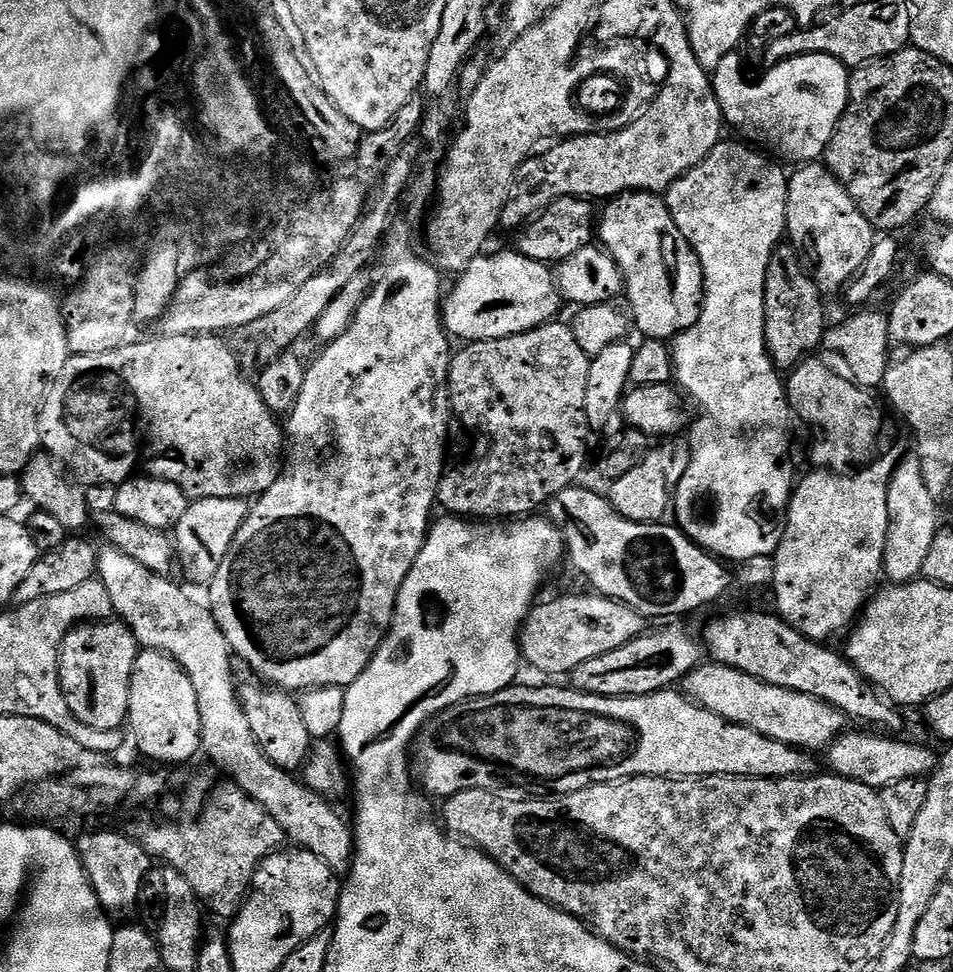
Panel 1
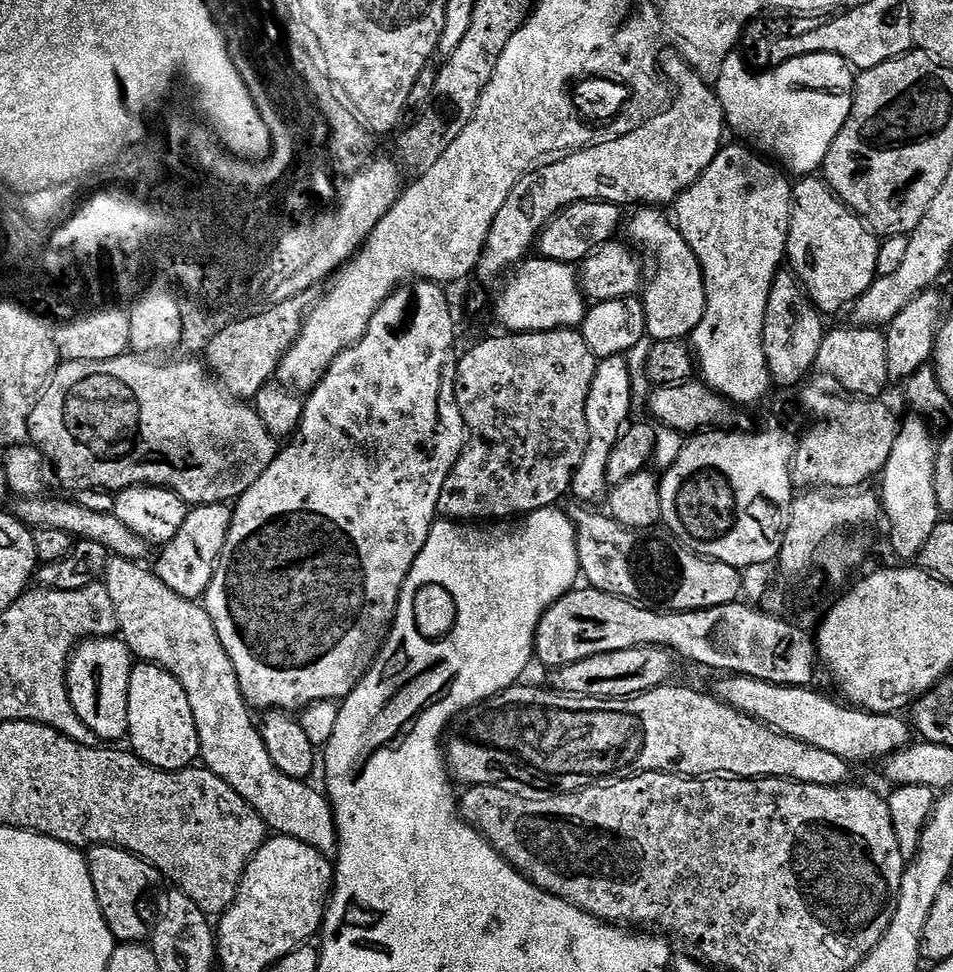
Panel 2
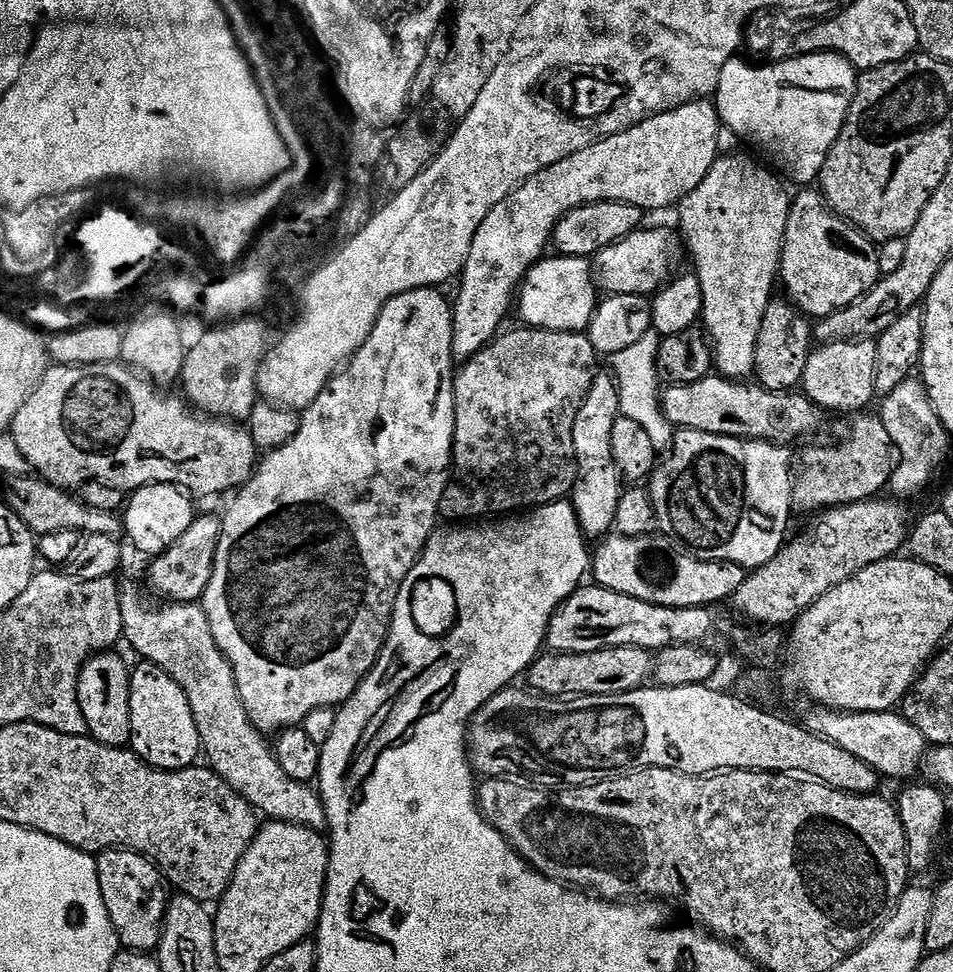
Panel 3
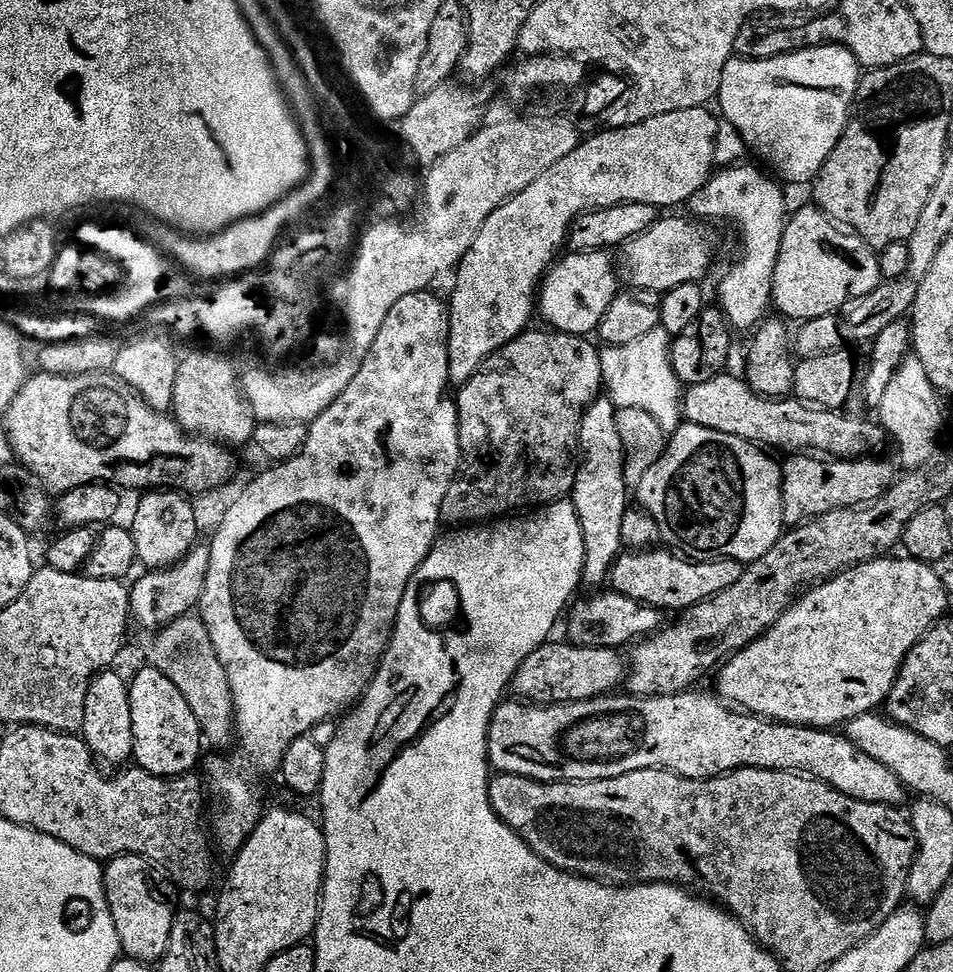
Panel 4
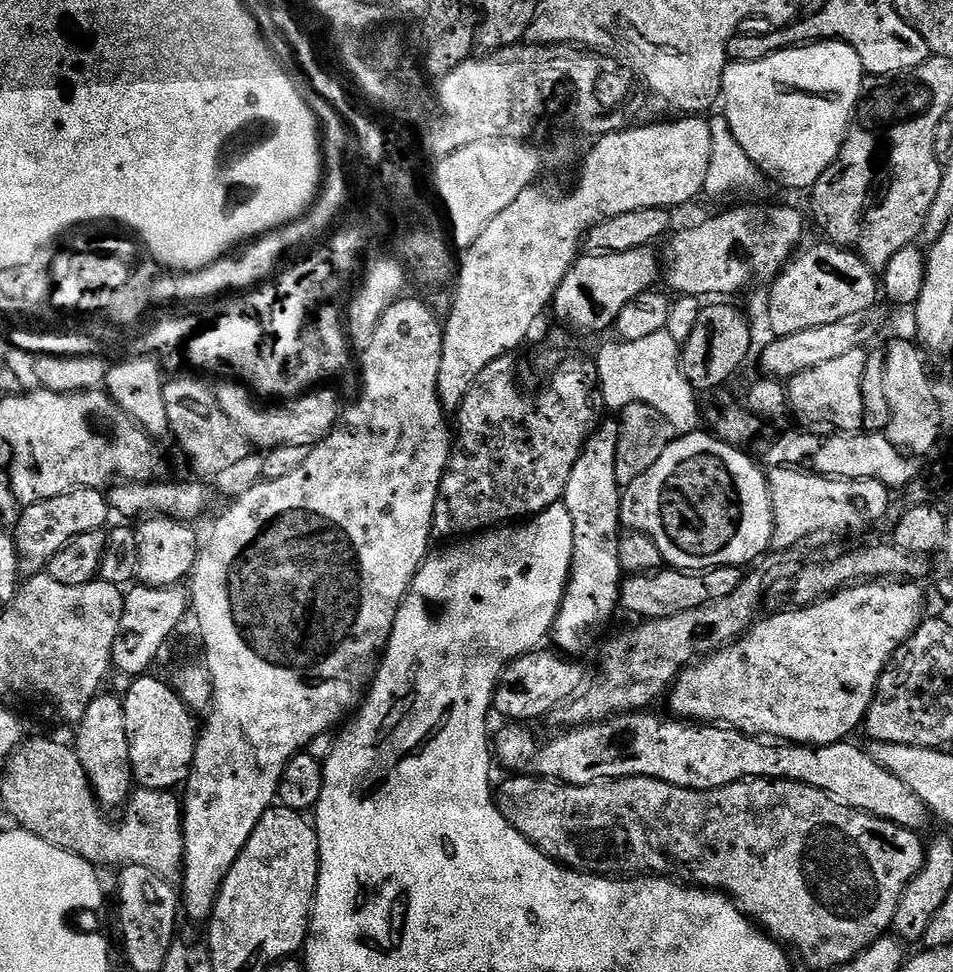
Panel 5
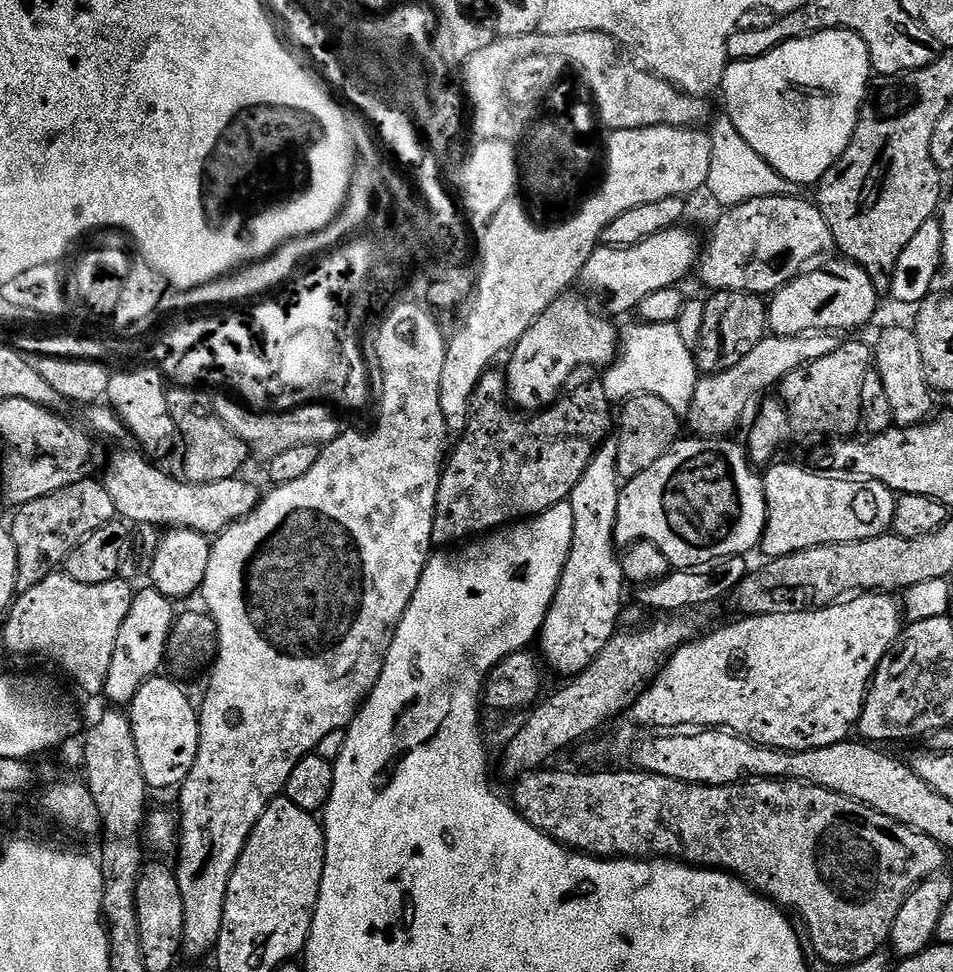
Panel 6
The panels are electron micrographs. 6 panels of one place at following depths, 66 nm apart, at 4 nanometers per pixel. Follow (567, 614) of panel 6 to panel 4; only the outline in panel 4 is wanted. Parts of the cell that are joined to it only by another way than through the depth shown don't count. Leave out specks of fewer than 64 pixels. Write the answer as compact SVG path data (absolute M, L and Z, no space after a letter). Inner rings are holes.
M607 394L596 397L588 407L580 424L580 452L582 459L576 470L576 481L570 493L572 504L578 514L584 539L585 585L600 590L609 583L612 567L622 555L622 518L630 507L630 487L623 480L623 444L616 421L617 406Z

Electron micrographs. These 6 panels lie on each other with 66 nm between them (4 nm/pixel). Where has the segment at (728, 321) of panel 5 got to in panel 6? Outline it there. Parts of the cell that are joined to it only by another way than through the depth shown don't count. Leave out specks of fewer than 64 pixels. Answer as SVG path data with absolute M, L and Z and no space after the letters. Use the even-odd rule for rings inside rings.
M751 292L711 293L712 297L704 300L706 314L702 317L702 334L700 342L694 349L697 370L705 376L716 372L730 370L730 366L738 366L758 342L762 342L768 332L768 305L761 297Z

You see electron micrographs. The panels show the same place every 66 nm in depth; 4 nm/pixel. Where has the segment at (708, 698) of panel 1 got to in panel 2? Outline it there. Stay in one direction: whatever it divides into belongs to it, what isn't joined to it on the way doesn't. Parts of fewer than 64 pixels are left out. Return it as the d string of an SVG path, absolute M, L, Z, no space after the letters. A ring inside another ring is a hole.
M731 674L717 680L720 681L716 684L714 695L723 704L762 722L775 732L798 738L798 742L806 742L810 746L818 746L818 750L827 750L829 754L838 754L838 758L849 762L883 761L893 756L899 748L908 747L914 736L909 721L903 715L883 716L877 712L865 712L863 708L849 706L839 699L831 700L815 692L812 686L791 688Z

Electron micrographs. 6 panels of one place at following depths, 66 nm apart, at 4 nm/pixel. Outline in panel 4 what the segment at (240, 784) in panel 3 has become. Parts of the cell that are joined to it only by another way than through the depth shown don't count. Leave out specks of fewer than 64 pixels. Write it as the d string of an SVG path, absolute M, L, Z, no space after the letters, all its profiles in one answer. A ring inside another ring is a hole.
M199 615L179 616L171 624L164 625L155 633L152 645L148 648L147 663L156 668L186 698L186 706L194 710L194 718L200 723L200 735L203 743L212 750L228 750L234 744L234 709L232 691L226 670L214 650L208 628Z

